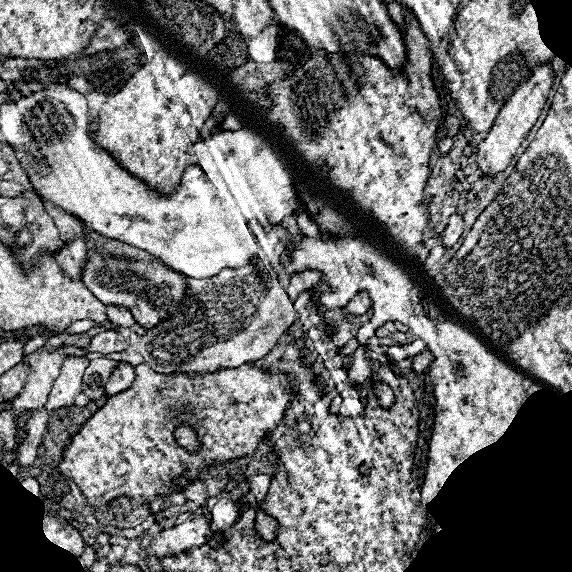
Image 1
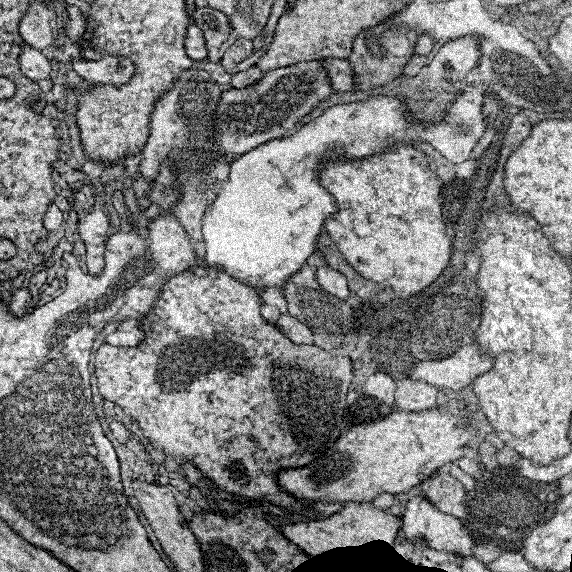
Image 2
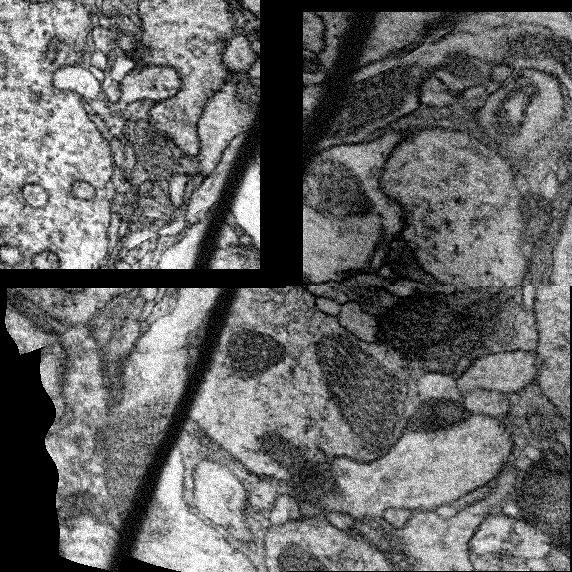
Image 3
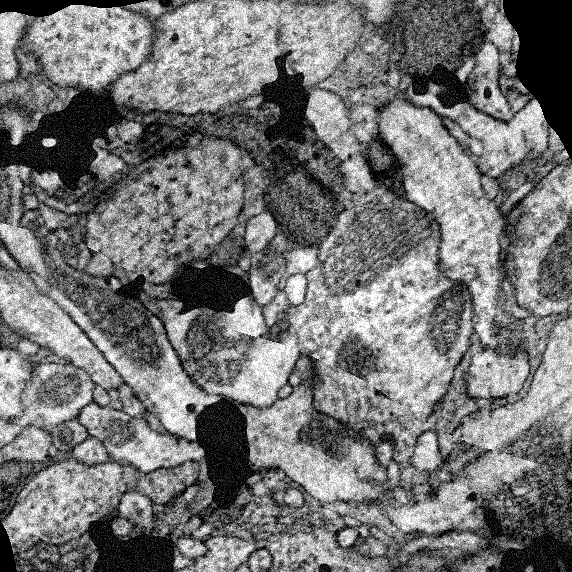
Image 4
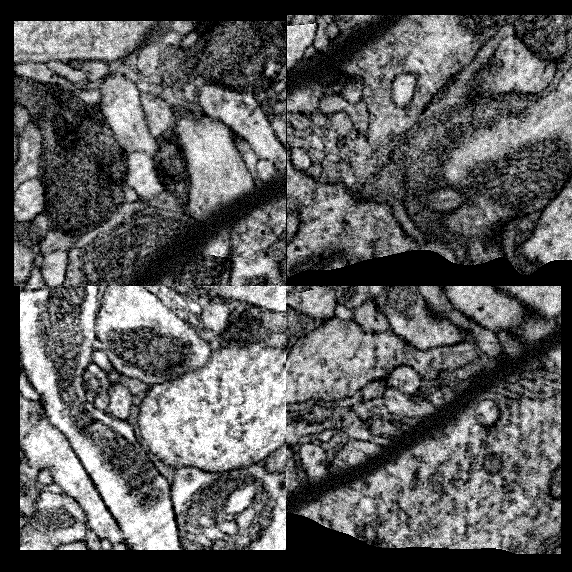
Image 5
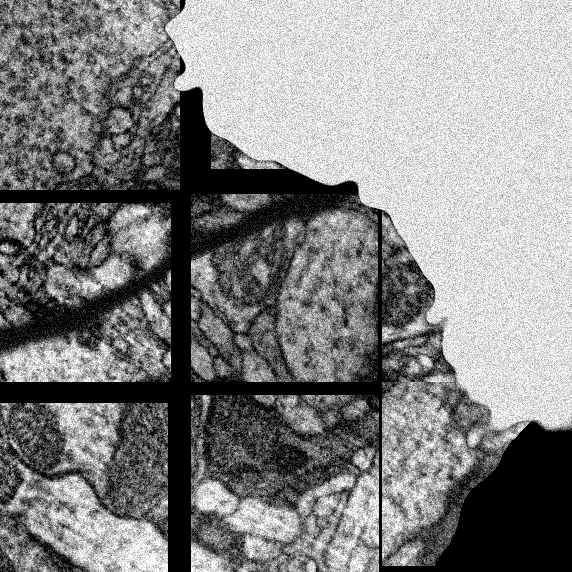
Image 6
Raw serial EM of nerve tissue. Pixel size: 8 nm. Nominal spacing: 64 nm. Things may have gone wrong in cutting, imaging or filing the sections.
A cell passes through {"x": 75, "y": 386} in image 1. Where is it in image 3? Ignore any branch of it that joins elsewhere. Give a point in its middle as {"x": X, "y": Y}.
{"x": 307, "y": 29}

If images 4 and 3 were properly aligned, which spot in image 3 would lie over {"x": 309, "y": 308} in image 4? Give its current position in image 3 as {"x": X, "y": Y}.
{"x": 305, "y": 312}

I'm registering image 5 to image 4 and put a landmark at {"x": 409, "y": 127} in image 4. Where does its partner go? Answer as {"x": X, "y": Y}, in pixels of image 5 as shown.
{"x": 198, "y": 131}

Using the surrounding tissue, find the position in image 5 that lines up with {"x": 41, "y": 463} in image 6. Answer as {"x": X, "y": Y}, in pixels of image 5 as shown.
{"x": 218, "y": 265}

